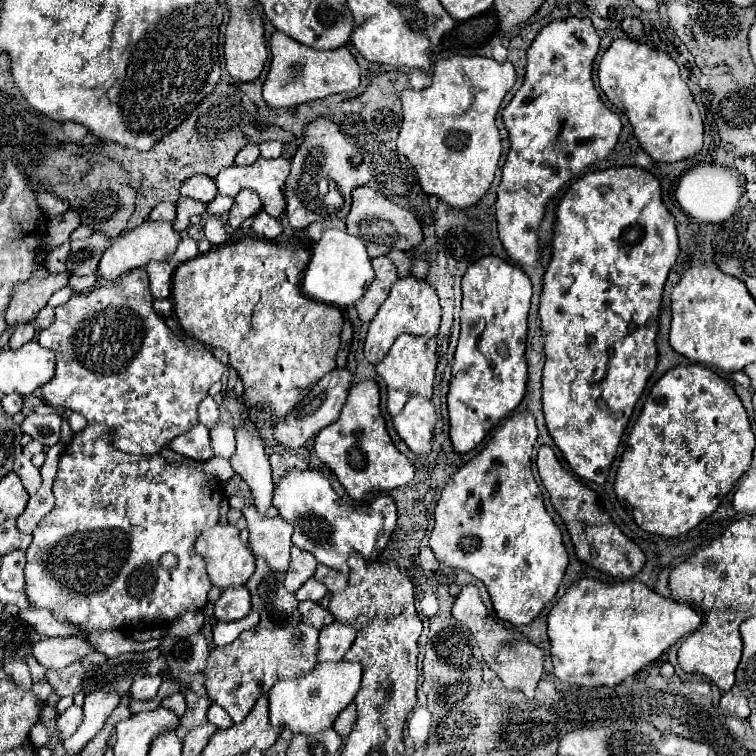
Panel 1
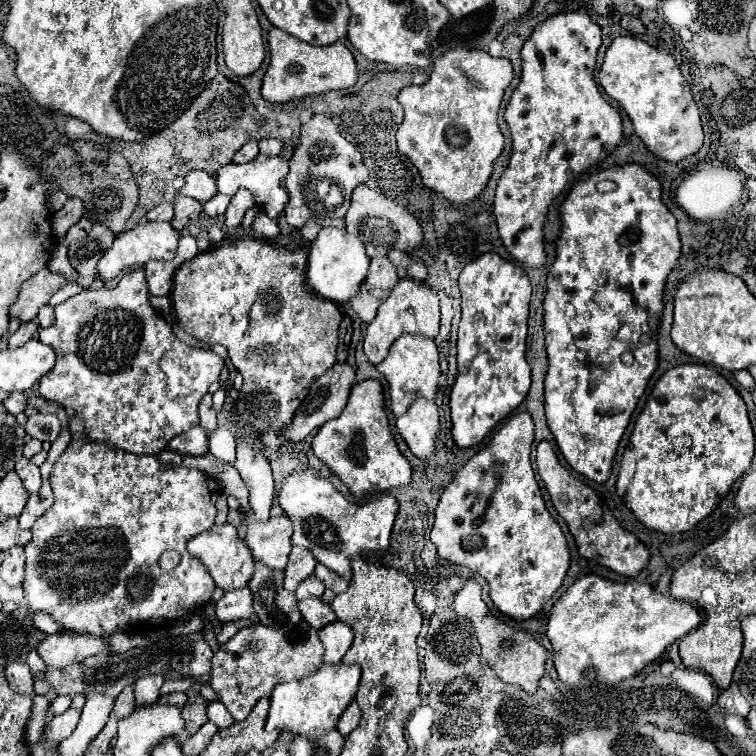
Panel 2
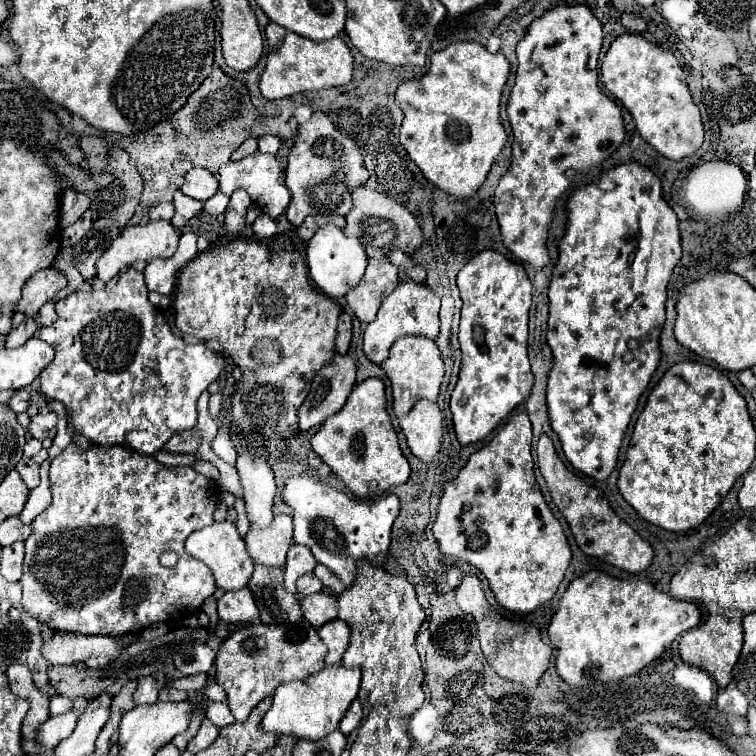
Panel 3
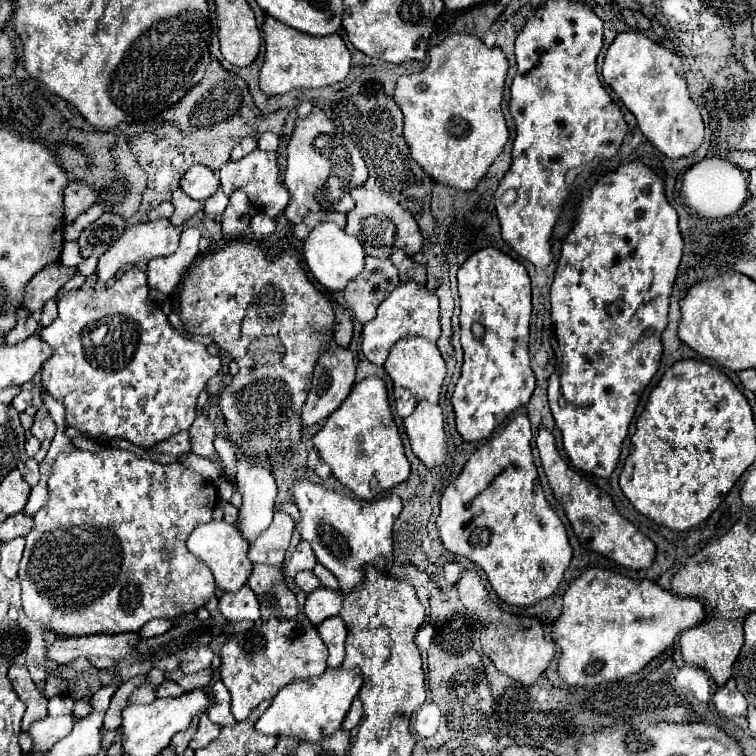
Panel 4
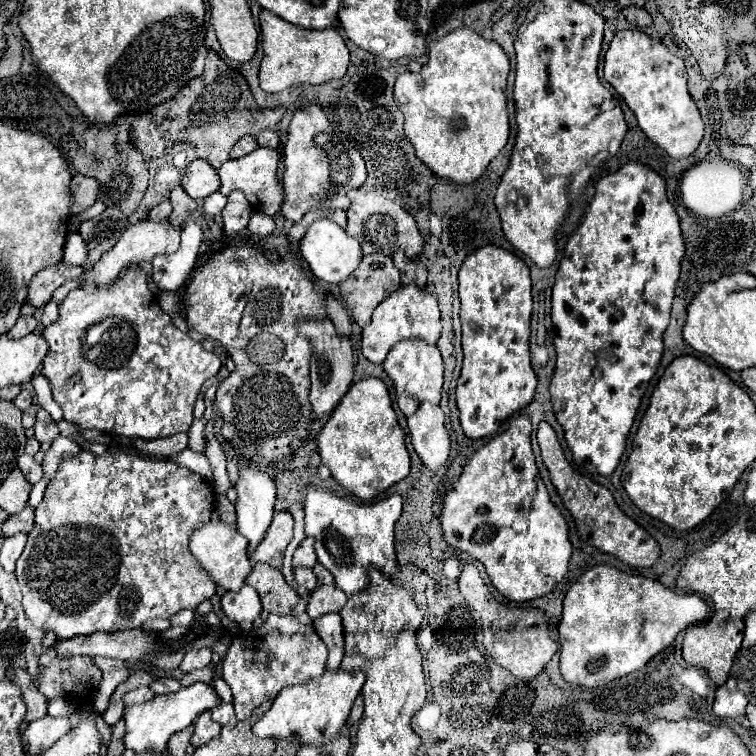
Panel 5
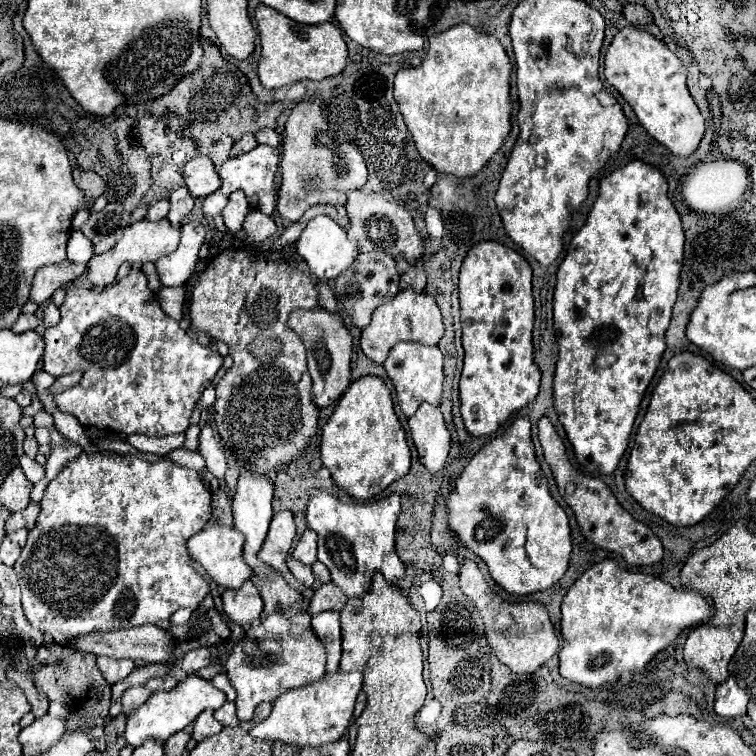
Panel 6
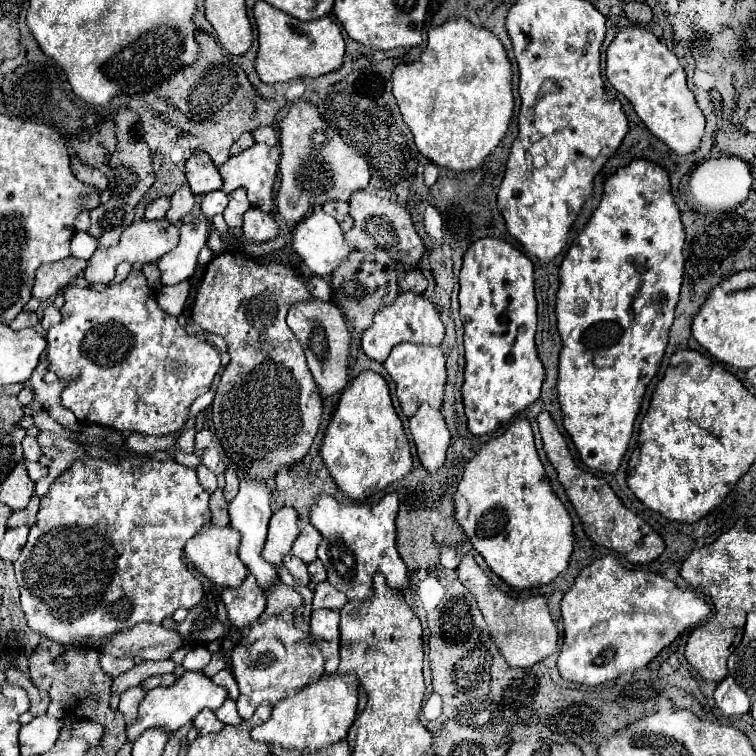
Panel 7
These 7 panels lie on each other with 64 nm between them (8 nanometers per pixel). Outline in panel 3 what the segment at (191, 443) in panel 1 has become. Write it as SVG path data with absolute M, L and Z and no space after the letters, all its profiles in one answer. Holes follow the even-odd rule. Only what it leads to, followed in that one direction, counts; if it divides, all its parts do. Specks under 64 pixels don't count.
M186 430L184 434L176 434L172 436L166 444L164 444L164 452L170 454L194 454L196 448L200 444L200 438L194 434L194 430Z

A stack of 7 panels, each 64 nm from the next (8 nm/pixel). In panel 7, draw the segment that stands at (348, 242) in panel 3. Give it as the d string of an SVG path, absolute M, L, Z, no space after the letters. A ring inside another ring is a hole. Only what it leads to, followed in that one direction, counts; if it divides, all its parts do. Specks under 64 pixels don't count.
M314 212L296 224L292 248L316 276L332 274L332 268L352 252L338 222L324 212Z

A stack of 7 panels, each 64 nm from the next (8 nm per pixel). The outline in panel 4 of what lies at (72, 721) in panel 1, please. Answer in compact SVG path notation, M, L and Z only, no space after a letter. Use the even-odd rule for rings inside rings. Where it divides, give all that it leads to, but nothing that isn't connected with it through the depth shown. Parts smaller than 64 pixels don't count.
M46 716L44 720L38 720L30 726L28 736L32 738L32 752L48 752L48 748L52 748L56 744L56 740L68 736L68 732L72 732L72 716Z

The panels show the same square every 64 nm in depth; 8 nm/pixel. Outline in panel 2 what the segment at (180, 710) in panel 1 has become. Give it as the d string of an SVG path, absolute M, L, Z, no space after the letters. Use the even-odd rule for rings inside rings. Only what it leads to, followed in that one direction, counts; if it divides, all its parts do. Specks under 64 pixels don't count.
M172 692L160 696L158 704L172 704L172 706L184 706L186 704L186 694L184 692Z

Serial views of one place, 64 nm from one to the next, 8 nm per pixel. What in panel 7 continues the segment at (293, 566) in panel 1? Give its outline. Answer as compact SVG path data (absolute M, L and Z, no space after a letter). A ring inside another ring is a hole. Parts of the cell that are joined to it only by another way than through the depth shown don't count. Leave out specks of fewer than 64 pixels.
M306 524L300 532L300 536L296 538L290 554L292 556L298 556L300 560L304 560L306 564L310 564L312 560L316 560L316 550L318 550L318 544L320 544L322 536L316 528L312 528L312 524Z

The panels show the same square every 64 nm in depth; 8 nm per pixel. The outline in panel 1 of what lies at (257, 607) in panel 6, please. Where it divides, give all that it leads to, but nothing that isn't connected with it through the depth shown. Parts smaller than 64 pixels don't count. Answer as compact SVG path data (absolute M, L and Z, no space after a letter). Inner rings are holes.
M226 588L220 596L220 600L214 604L216 618L220 622L232 622L240 620L250 614L250 592L242 588Z

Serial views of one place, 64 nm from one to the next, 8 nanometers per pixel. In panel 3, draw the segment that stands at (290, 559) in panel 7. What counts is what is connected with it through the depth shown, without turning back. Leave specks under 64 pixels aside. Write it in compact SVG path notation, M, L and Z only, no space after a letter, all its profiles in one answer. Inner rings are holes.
M304 574L304 576L300 576L300 580L296 582L296 588L298 588L300 594L308 596L308 594L320 592L320 590L322 590L322 584L320 584L320 580L316 580L316 576L312 576L312 574Z

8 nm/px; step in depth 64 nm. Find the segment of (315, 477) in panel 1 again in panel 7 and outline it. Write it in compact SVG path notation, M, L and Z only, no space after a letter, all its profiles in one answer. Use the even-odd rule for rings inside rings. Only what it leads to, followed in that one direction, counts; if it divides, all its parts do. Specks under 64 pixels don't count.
M386 494L374 506L370 506L370 504L344 506L344 504L338 504L332 496L320 496L320 500L316 504L312 504L310 524L316 530L320 530L320 534L322 534L322 542L320 542L320 548L318 548L318 558L326 566L328 582L332 586L336 586L340 592L344 592L348 596L348 600L358 600L358 602L368 600L368 596L374 594L372 578L374 578L376 572L382 572L382 568L384 568L384 576L386 576L390 588L396 588L396 590L408 588L408 568L406 568L406 564L402 562L402 558L396 550L396 528L394 528L396 514L398 514L398 496L396 494Z

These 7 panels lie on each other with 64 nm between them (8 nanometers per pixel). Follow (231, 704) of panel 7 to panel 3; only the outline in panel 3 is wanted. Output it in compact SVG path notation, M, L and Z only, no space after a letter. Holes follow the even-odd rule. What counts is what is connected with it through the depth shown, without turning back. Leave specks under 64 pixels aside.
M210 702L206 706L206 718L212 720L212 724L216 724L218 728L222 728L224 724L234 724L234 716L230 714L226 702Z

